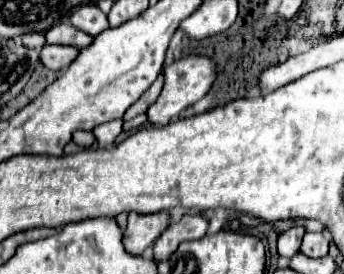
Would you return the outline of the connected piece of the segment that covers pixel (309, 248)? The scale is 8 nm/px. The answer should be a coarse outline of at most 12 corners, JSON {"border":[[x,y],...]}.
{"border":[[306,233],[300,251],[324,257],[328,239],[322,233]]}

